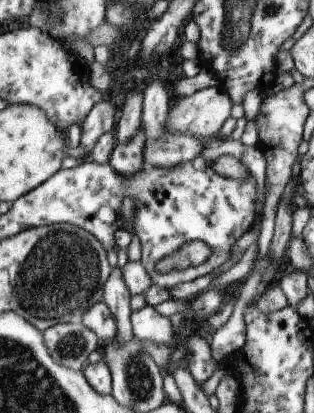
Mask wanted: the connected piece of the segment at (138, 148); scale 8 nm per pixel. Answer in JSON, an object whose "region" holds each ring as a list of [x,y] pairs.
{"region":[[[139,127],[139,132],[129,142],[115,145],[108,163],[121,178],[127,180],[127,178],[135,176],[139,170],[143,170],[143,166],[145,166],[143,148],[145,148],[146,142],[145,132],[143,132],[143,128]]]}

